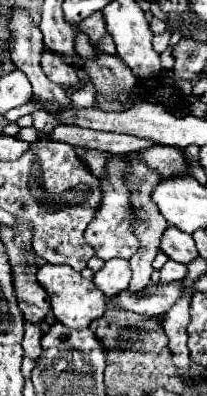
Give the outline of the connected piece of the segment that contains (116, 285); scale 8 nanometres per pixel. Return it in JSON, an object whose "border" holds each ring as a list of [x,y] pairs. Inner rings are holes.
{"border":[[[113,258],[113,260],[105,262],[105,266],[99,272],[95,272],[93,282],[105,296],[115,296],[115,294],[127,290],[129,282],[131,282],[129,262],[121,260],[121,258]]]}

